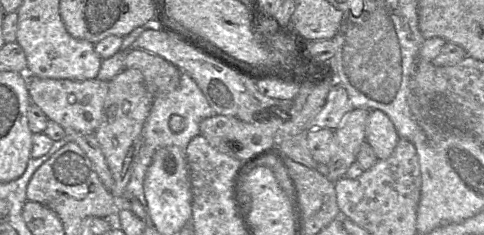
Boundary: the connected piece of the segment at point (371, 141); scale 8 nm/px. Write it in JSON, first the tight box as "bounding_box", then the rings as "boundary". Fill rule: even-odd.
{"bounding_box":[365,111,399,160],"boundary":[[[369,111],[365,141],[372,147],[378,160],[387,159],[393,153],[399,139],[393,123],[383,111]]]}

